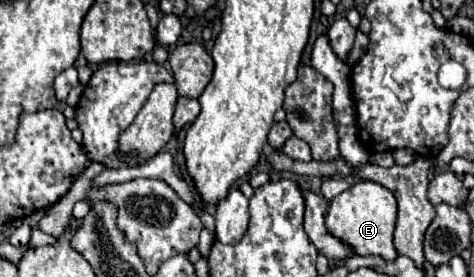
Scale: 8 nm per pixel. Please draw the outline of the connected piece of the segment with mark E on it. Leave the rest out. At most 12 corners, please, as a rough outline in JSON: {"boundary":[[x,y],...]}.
{"boundary":[[359,181],[325,227],[355,255],[393,261],[395,195]]}

